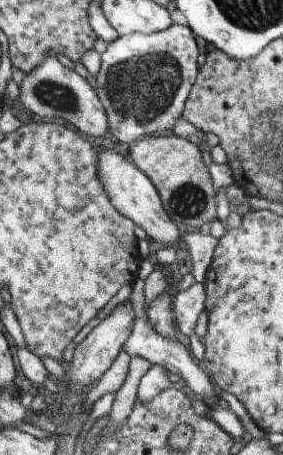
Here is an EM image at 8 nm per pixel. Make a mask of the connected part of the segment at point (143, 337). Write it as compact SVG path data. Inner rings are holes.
M137 276L131 284L133 324L131 324L131 332L129 332L127 340L123 342L123 352L127 352L130 357L139 356L139 358L145 358L145 360L151 362L151 365L158 364L166 371L179 375L185 382L185 390L199 400L217 396L216 387L209 381L207 374L202 370L202 366L192 357L188 348L183 346L181 342L173 340L173 338L165 338L161 334L157 334L149 326L145 310L143 310L143 285L144 280Z

